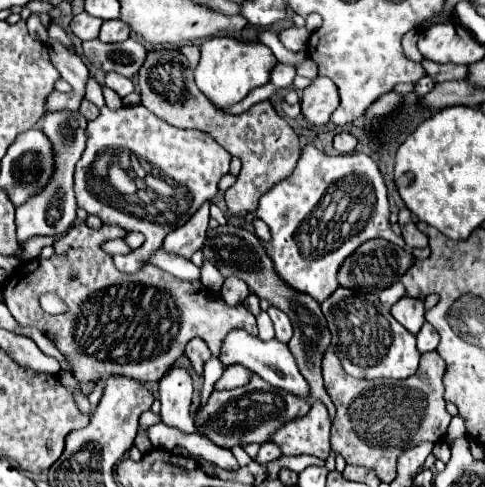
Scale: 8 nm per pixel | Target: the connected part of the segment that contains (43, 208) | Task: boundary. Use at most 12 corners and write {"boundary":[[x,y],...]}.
{"boundary":[[78,111],[46,113],[54,173],[16,207],[18,241],[64,235],[76,219],[74,167],[86,147]]}

